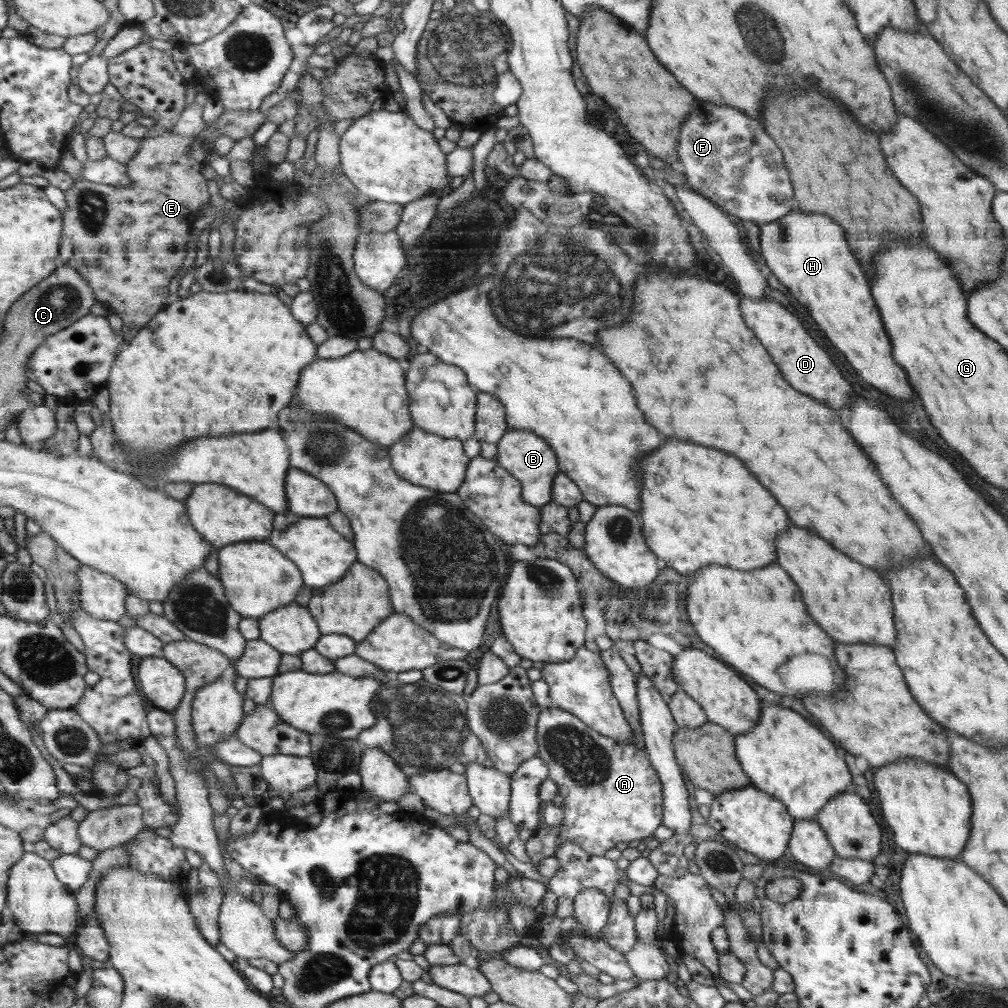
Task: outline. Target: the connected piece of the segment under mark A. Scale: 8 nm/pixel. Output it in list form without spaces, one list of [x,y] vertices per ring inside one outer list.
[[[556,706],[541,709],[536,729],[537,756],[548,768],[547,779],[552,780],[558,794],[564,798],[561,808],[564,810],[564,821],[557,842],[574,842],[589,855],[604,856],[618,842],[646,839],[654,830],[663,824],[662,802],[663,784],[660,784],[658,772],[644,751],[634,747],[632,743],[617,742],[592,730],[583,720]]]

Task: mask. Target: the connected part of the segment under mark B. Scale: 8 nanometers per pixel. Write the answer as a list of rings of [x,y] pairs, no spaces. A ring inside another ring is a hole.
[[[512,429],[503,434],[502,440],[498,441],[496,446],[497,454],[494,458],[523,484],[524,500],[538,507],[550,503],[559,460],[547,440],[532,431]]]

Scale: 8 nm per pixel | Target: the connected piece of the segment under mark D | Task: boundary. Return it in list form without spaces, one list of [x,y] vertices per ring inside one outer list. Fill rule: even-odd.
[[[742,298],[744,302],[744,318],[748,318],[748,326],[760,334],[760,342],[768,346],[768,354],[780,362],[780,370],[784,370],[784,378],[796,386],[796,390],[804,390],[804,394],[812,394],[812,398],[820,398],[820,402],[828,402],[828,406],[840,410],[848,394],[852,392],[850,384],[842,378],[842,372],[832,364],[828,354],[812,340],[812,336],[804,330],[792,312],[788,312],[780,302],[762,298],[762,300],[750,300]]]

